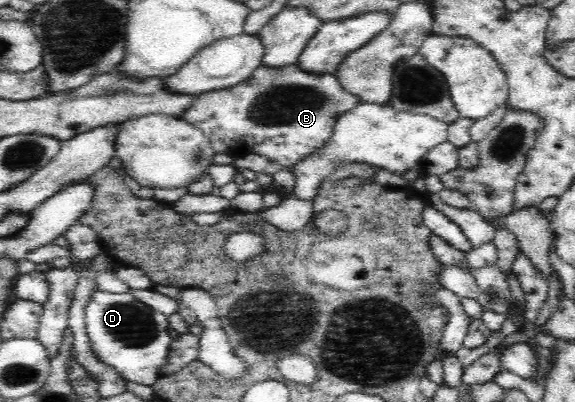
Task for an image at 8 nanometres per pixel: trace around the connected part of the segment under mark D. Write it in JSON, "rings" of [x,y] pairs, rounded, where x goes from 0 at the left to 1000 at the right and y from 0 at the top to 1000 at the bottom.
{"rings":[[[162,724],[148,766],[148,818],[153,838],[153,871],[176,908],[184,908],[209,930],[217,945],[263,960],[275,940],[275,918],[285,905],[297,833],[290,826],[292,799],[287,784],[242,754],[223,724],[207,731]]]}

